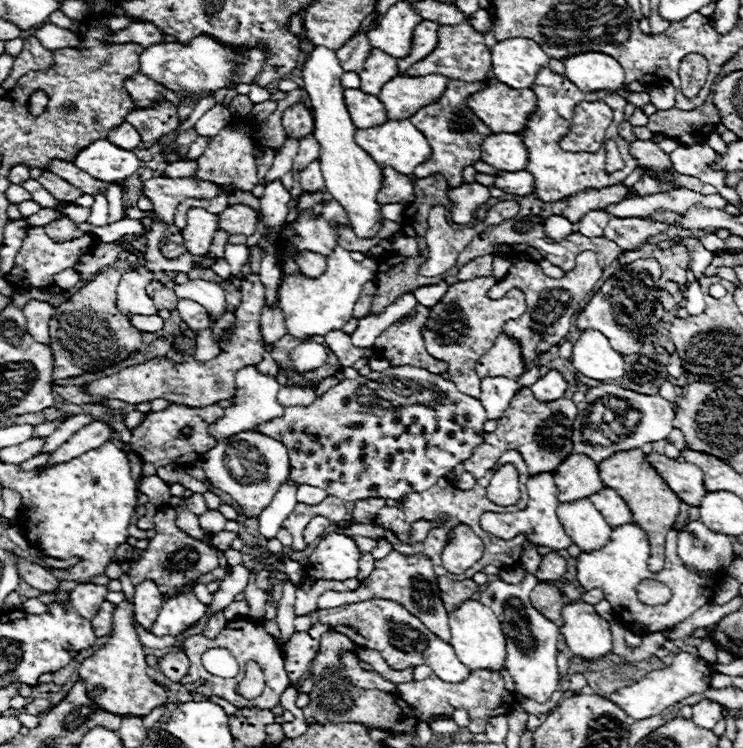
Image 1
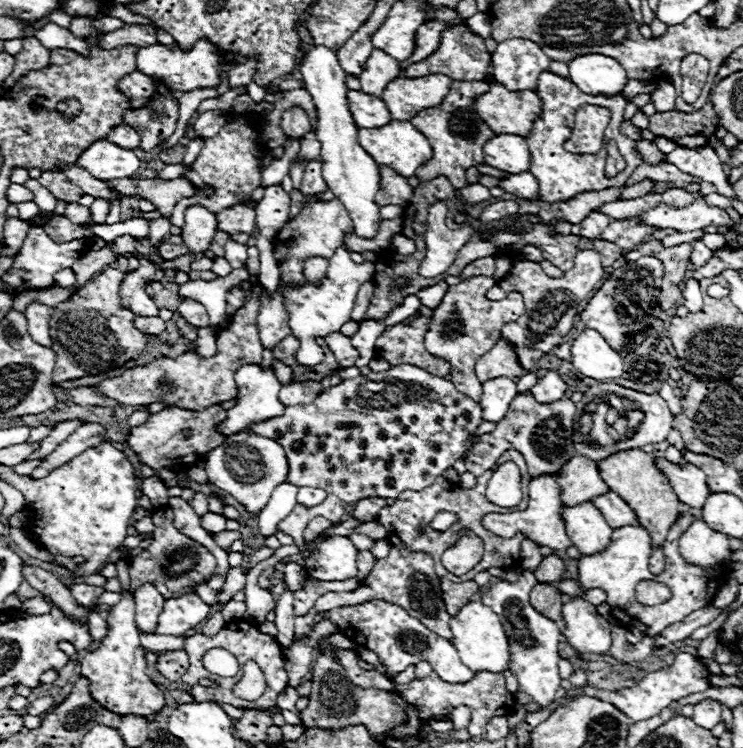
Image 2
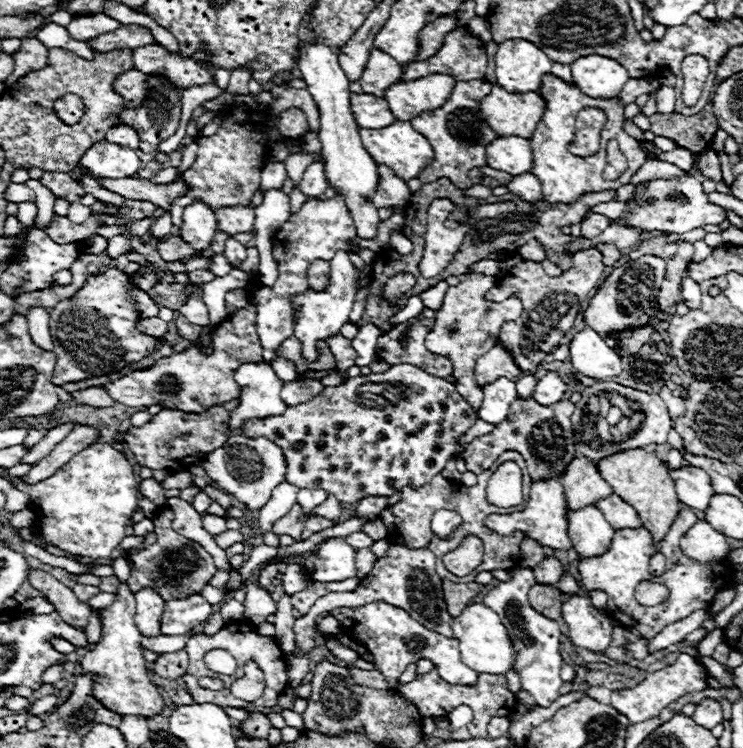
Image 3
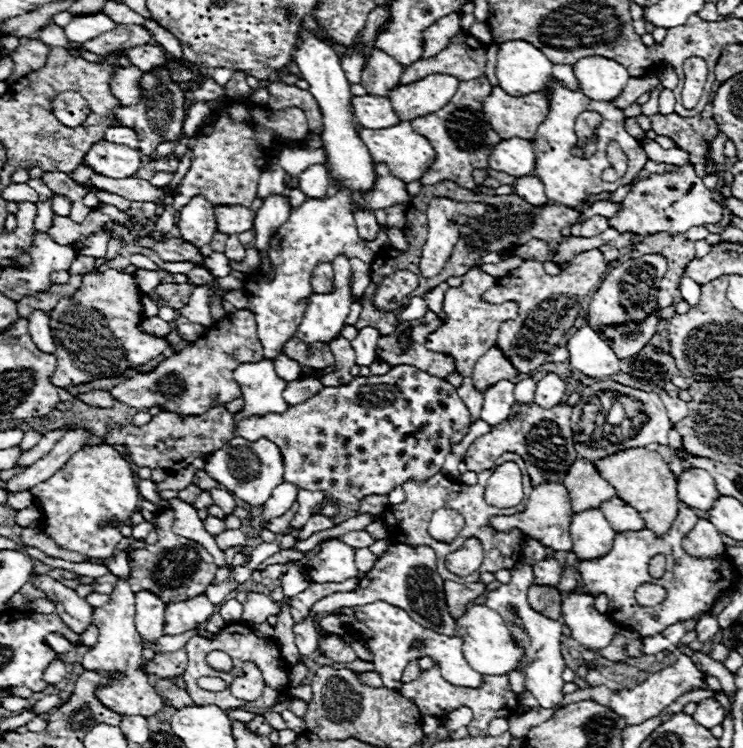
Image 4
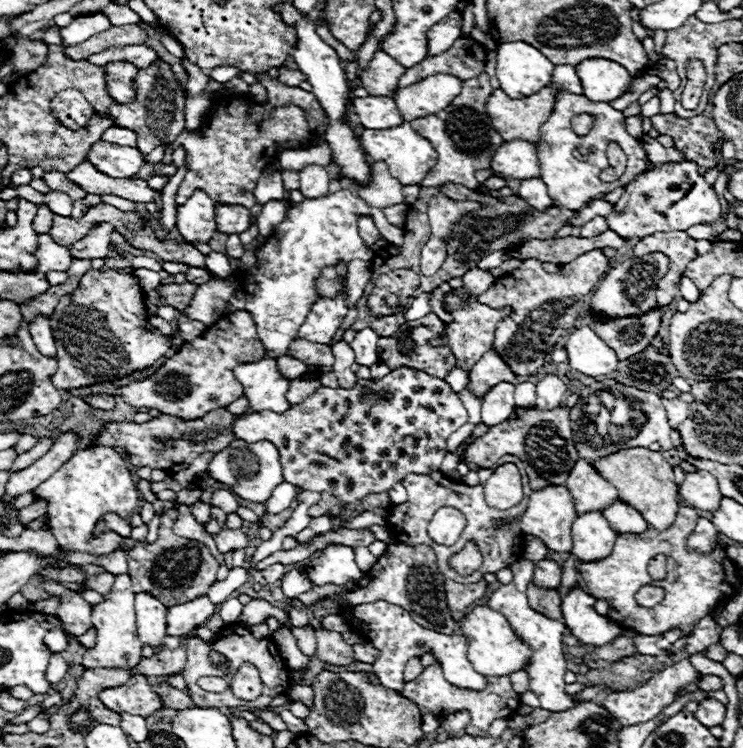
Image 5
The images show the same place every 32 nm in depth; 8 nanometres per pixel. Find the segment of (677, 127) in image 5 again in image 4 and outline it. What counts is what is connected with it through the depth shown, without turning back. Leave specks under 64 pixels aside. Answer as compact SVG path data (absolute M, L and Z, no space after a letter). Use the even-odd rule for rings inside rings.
M710 108L700 112L694 118L682 118L678 114L655 114L649 117L652 130L658 136L668 136L676 142L678 148L690 154L692 164L696 166L696 174L704 178L704 156L710 152L710 144L718 134L718 126Z

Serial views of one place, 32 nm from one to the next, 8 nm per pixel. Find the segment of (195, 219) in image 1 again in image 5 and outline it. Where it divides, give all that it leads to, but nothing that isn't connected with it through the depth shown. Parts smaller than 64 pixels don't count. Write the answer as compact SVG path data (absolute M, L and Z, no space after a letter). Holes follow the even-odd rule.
M194 192L186 204L178 206L176 228L186 242L208 244L216 232L214 202L204 192Z

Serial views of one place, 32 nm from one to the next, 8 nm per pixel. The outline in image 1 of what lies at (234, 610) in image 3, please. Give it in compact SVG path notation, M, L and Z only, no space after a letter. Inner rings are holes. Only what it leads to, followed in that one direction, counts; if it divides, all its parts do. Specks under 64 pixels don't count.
M240 600L240 602L232 602L228 608L224 608L224 616L228 616L228 620L234 620L234 618L244 618L248 616L250 612L250 606L246 600Z

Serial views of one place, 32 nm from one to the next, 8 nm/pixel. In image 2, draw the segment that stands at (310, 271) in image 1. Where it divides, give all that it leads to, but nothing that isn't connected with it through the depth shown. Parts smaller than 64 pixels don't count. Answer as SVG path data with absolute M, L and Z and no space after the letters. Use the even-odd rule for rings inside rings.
M316 256L316 258L308 258L308 260L304 262L304 276L306 276L308 280L316 282L316 280L324 278L326 268L328 268L326 258L320 258L320 256Z

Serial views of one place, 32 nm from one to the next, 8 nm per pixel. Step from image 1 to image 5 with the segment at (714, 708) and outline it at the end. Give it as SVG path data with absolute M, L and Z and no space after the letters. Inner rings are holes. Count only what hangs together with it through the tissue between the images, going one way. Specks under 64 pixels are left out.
M706 698L698 704L698 710L694 712L696 720L700 720L700 724L704 724L706 728L712 726L720 726L724 722L726 716L726 706L714 698Z

